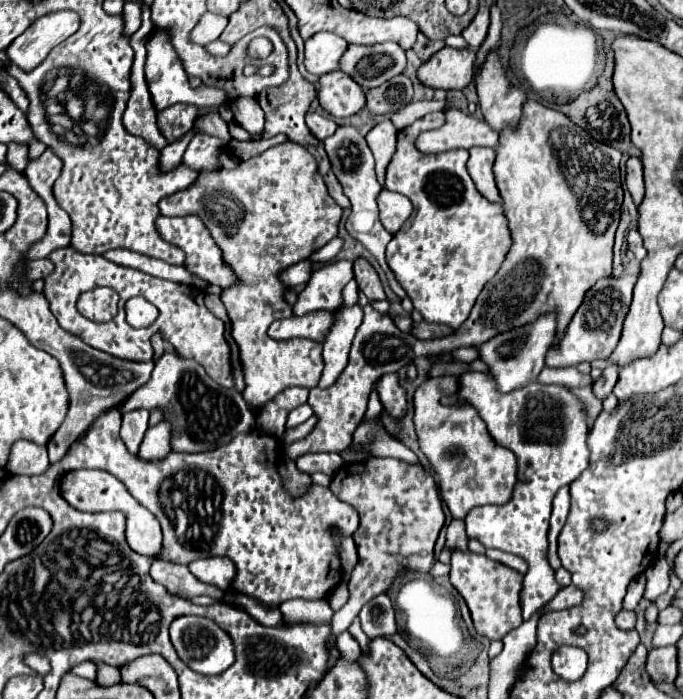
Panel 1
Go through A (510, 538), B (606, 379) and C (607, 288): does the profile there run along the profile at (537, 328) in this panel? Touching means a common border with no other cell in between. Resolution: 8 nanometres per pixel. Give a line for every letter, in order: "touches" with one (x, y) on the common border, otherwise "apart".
A: touches (507, 392)
B: apart
C: touches (545, 356)

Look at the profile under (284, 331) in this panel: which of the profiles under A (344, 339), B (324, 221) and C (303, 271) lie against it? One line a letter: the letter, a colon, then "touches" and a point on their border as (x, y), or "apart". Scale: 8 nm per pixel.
A: touches (331, 326)
B: touches (289, 338)
C: apart

